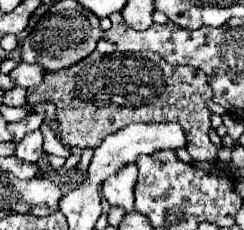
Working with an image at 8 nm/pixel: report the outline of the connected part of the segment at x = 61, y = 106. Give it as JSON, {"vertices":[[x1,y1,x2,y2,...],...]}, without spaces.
{"vertices":[[142,51,142,53,114,53,114,55,100,55,92,53,80,63,56,71,56,73,46,73,42,85,36,85,34,89,28,89,28,103,40,103,40,101,54,101,56,103,56,117,60,121,60,135,66,145,72,147,92,147,96,149,106,135,122,129,128,123,180,123,186,131,188,137,188,153,196,163,208,161,214,163,218,147,210,141,208,129,210,129,210,111,206,107,206,101,212,99,212,89,206,81,206,75,200,69,194,67,176,67,166,63,158,53,152,51]]}

